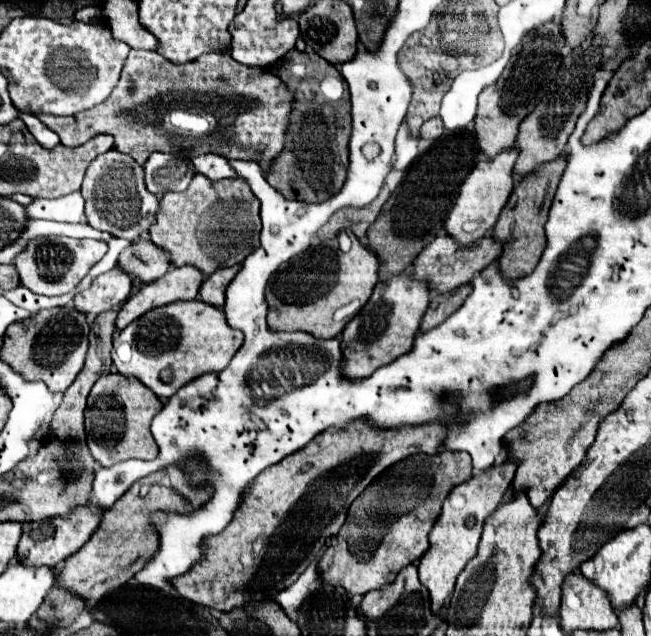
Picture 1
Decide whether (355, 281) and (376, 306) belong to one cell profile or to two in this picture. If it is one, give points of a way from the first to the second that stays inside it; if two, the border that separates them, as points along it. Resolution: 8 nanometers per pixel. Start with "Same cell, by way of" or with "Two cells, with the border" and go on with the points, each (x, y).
Two cells, with the border (360, 307), (365, 306), (367, 304), (367, 301), (369, 301), (369, 299), (371, 298), (375, 285), (378, 283), (379, 279)

